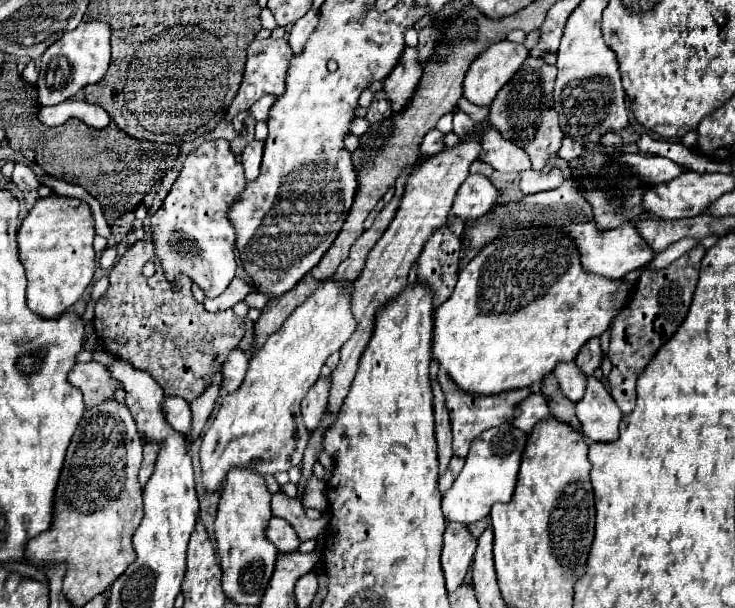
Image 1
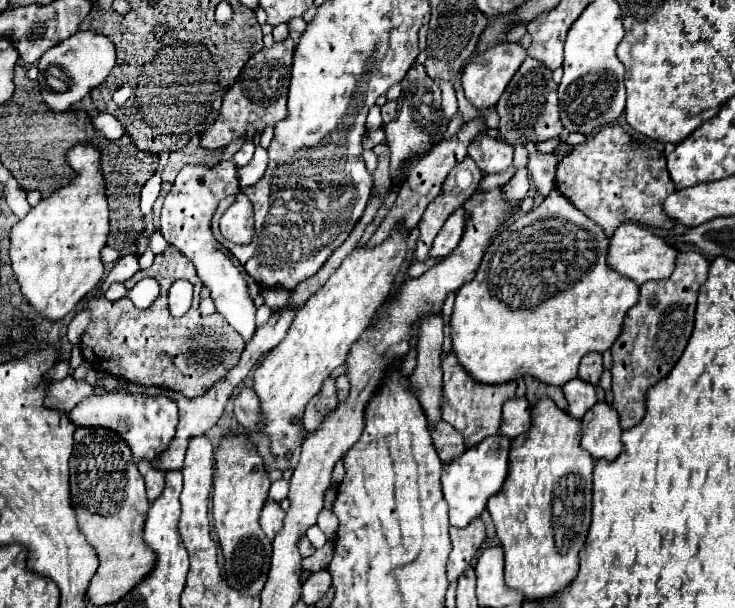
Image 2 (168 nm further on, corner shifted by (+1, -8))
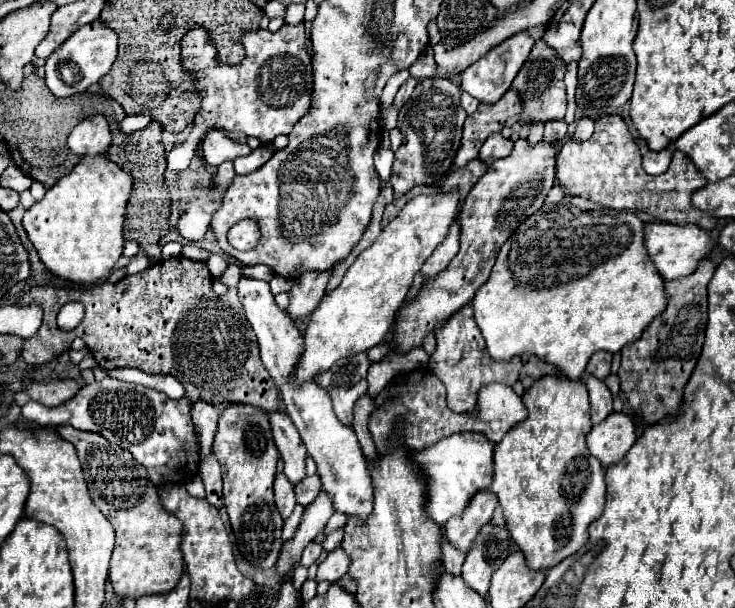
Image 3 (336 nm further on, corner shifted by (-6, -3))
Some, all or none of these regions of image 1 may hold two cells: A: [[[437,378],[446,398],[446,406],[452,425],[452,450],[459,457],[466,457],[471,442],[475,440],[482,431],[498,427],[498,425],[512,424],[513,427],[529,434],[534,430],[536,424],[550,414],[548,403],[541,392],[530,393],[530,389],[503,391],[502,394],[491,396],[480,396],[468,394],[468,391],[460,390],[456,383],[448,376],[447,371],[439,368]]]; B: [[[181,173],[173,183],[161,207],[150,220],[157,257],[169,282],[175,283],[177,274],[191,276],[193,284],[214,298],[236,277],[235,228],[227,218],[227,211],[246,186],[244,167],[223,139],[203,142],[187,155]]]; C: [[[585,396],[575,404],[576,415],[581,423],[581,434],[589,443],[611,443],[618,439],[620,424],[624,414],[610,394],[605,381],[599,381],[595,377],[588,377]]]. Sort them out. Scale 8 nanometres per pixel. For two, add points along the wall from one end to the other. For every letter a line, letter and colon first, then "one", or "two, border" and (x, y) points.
A: two, border (530, 394), (513, 409), (512, 423)
B: one
C: one

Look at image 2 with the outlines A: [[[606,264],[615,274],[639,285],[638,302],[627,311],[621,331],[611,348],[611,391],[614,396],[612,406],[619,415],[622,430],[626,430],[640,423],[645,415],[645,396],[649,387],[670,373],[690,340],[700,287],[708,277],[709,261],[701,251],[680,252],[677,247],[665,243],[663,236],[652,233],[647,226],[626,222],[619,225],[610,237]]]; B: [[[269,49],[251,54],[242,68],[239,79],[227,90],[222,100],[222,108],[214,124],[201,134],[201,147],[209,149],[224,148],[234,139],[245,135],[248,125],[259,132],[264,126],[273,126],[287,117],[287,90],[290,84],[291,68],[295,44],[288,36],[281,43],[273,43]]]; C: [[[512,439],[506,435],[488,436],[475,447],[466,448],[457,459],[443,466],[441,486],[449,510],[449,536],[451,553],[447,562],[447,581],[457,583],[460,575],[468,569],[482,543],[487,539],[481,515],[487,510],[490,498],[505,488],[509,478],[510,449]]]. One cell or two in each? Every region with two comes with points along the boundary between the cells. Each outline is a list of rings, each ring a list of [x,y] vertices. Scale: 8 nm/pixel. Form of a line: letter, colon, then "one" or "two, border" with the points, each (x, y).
A: two, border (679, 251), (675, 256), (674, 266), (666, 278), (646, 280), (639, 285)
B: one
C: two, border (480, 518), (476, 518), (464, 526), (451, 526)

